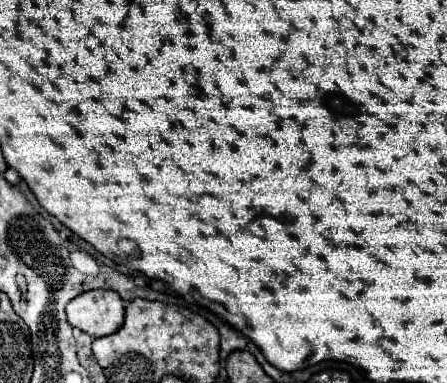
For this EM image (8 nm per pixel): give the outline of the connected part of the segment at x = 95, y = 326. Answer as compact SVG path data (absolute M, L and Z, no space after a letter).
M89 290L67 304L67 322L93 338L113 334L123 324L123 300L113 290Z

